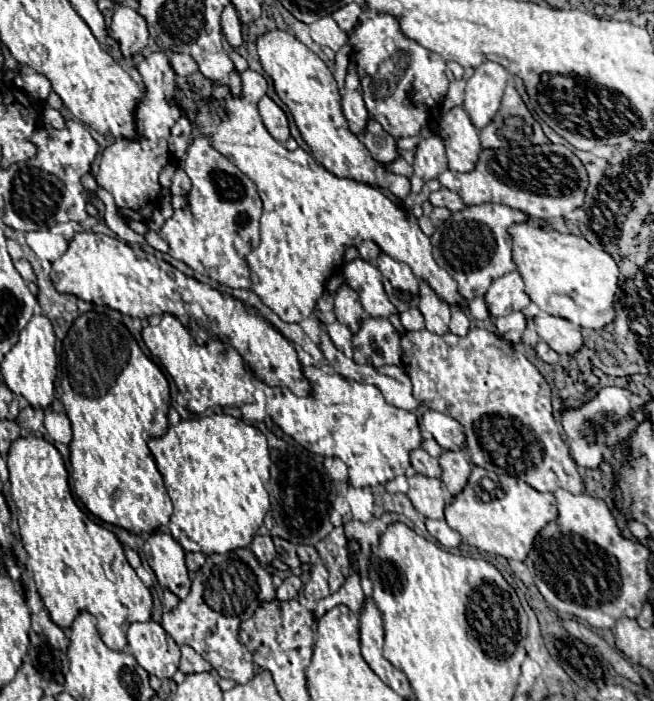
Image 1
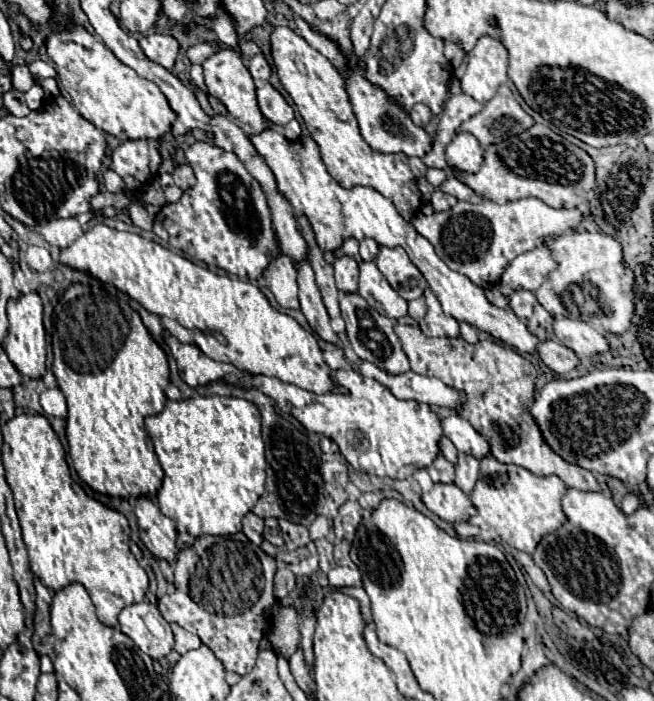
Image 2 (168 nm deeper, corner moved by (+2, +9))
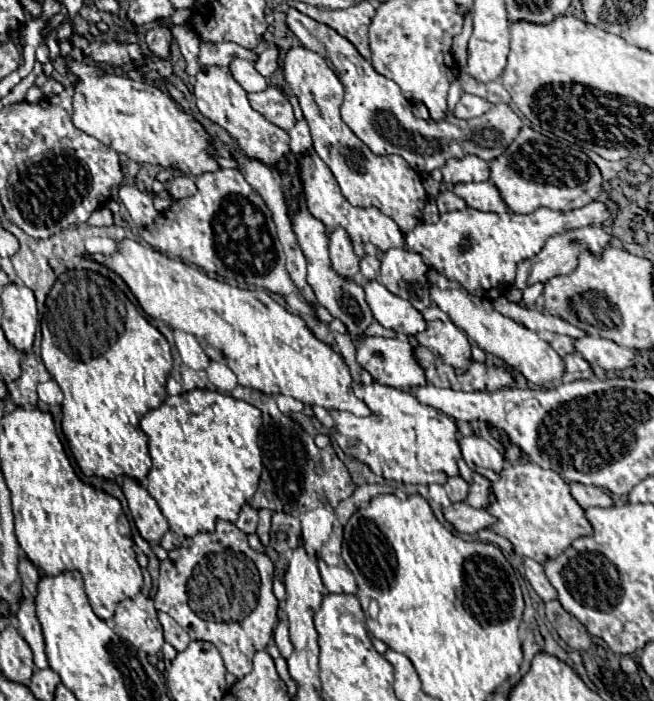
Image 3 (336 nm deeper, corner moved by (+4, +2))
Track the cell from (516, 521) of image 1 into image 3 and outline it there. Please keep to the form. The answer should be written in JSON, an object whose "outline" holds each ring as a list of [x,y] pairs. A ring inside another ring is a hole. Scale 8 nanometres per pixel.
{"outline":[[[507,462],[501,478],[493,482],[493,492],[495,502],[489,504],[487,512],[497,518],[497,524],[491,530],[505,536],[519,556],[545,564],[563,554],[573,540],[593,534],[593,526],[585,518],[585,510],[571,496],[569,484],[553,470],[543,470],[533,462],[517,466]]]}

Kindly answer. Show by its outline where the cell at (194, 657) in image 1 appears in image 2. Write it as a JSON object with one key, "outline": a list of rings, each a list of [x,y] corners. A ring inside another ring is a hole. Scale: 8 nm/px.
{"outline":[[[173,623],[171,629],[173,629],[173,633],[175,633],[175,651],[177,651],[179,655],[185,655],[187,651],[201,647],[201,639],[199,639],[197,635],[181,629],[177,623]]]}

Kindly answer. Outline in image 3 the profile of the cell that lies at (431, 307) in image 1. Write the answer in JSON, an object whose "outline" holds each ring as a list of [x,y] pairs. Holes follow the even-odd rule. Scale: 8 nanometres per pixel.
{"outline":[[[441,320],[429,322],[429,328],[421,332],[417,340],[445,364],[453,366],[457,376],[461,376],[471,364],[469,338],[453,322],[441,322]]]}

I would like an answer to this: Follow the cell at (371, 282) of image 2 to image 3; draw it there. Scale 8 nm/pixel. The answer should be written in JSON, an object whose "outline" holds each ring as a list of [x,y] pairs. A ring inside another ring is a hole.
{"outline":[[[377,280],[367,282],[363,288],[367,294],[367,304],[383,328],[393,330],[399,336],[417,336],[427,328],[427,322],[419,310],[415,310],[407,300],[391,294]]]}

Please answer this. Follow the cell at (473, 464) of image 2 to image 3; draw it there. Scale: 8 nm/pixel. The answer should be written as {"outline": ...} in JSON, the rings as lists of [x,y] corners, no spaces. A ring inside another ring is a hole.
{"outline":[[[479,474],[473,476],[473,482],[469,486],[469,496],[467,496],[467,504],[473,508],[487,508],[493,502],[493,490],[491,490],[491,482]]]}

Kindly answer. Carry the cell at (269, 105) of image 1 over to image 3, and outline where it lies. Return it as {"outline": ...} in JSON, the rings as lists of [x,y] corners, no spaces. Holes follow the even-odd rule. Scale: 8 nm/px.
{"outline":[[[269,86],[263,92],[249,94],[249,102],[259,114],[263,114],[269,122],[273,122],[275,126],[279,126],[283,130],[291,130],[297,122],[289,100],[273,86]]]}

